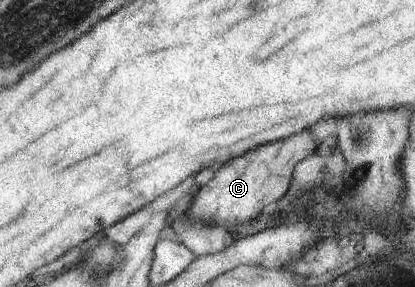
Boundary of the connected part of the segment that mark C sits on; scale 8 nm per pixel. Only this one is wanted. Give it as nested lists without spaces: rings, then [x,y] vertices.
[[[310,130],[293,134],[283,140],[275,140],[271,144],[257,146],[245,152],[245,156],[233,158],[223,164],[215,172],[213,180],[199,189],[191,207],[183,215],[225,226],[247,222],[255,218],[269,202],[277,202],[287,192],[297,163],[313,155],[317,149],[318,140]]]

